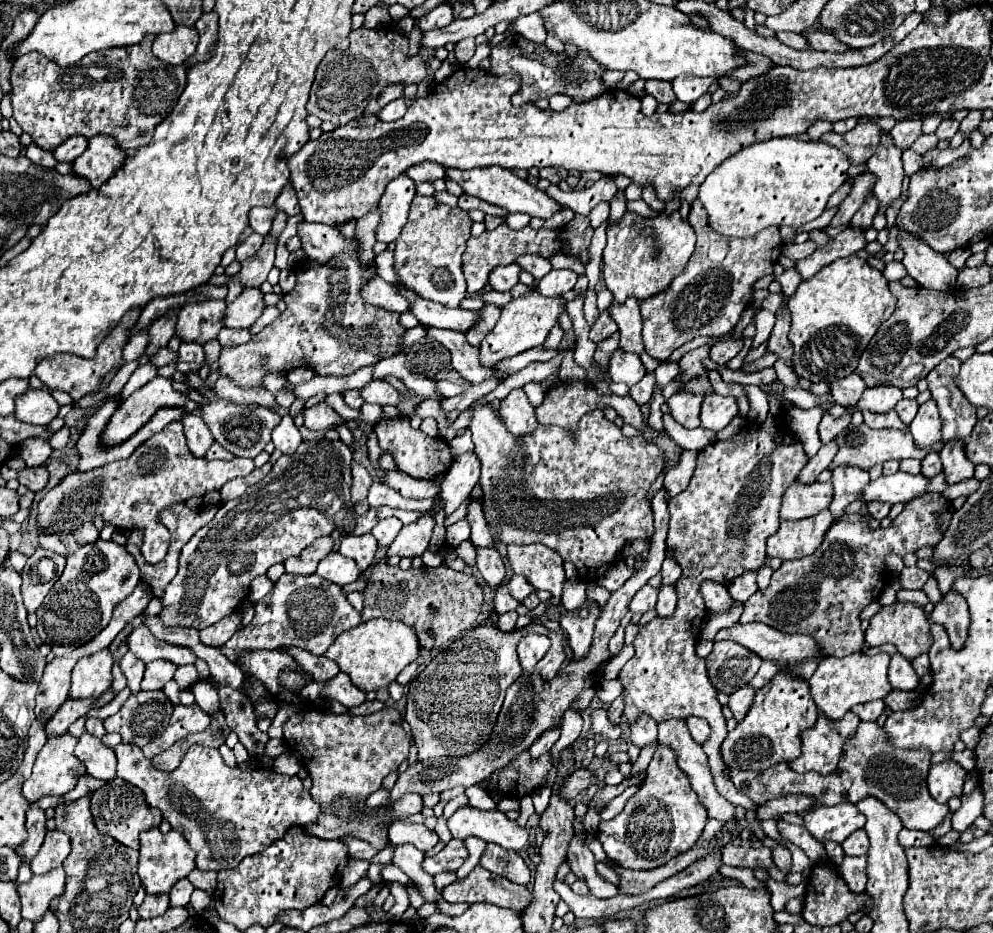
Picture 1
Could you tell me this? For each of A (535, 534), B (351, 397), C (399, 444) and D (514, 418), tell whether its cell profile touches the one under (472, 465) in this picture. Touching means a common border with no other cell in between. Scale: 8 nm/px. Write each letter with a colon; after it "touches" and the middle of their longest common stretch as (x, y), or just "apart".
A: touches (480, 465)
B: apart
C: touches (449, 467)
D: apart

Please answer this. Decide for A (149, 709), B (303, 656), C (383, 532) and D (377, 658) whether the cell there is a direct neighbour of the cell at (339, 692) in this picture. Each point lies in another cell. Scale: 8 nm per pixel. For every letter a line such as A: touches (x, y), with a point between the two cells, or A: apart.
A: apart
B: touches (327, 679)
C: apart
D: touches (353, 682)

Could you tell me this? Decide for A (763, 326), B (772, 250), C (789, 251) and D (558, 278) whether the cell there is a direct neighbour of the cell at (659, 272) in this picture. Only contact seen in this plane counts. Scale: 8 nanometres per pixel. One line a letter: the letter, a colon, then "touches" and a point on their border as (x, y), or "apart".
A: apart
B: touches (685, 265)
C: apart
D: apart

